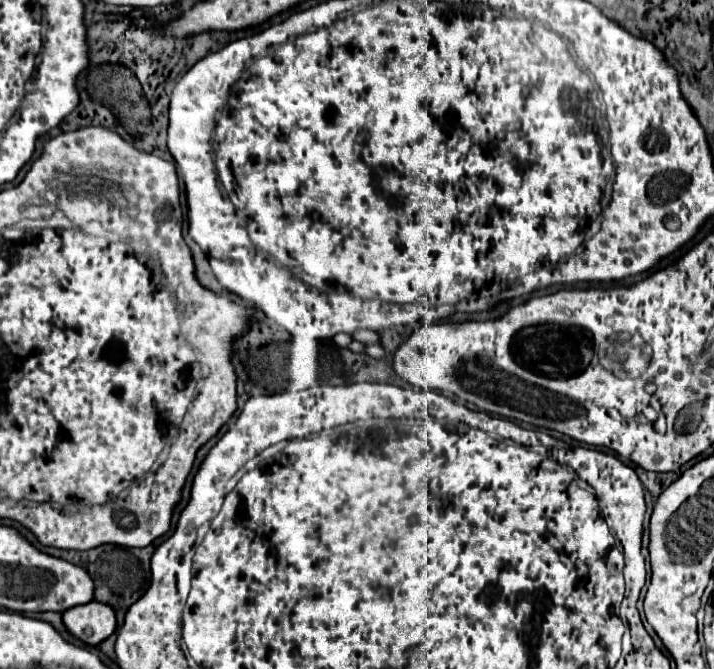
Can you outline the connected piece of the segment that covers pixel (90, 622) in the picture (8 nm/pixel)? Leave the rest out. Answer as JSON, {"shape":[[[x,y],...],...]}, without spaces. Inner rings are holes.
{"shape":[[[91,600],[89,604],[81,604],[63,612],[65,628],[89,646],[97,646],[115,630],[115,612],[107,604],[99,604]]]}

